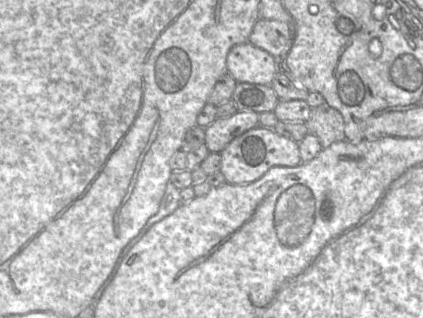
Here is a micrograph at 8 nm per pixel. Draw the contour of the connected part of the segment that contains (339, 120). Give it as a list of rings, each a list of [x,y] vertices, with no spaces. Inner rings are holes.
[[[327,103],[312,108],[305,124],[308,134],[316,136],[323,147],[345,140],[343,117]]]

